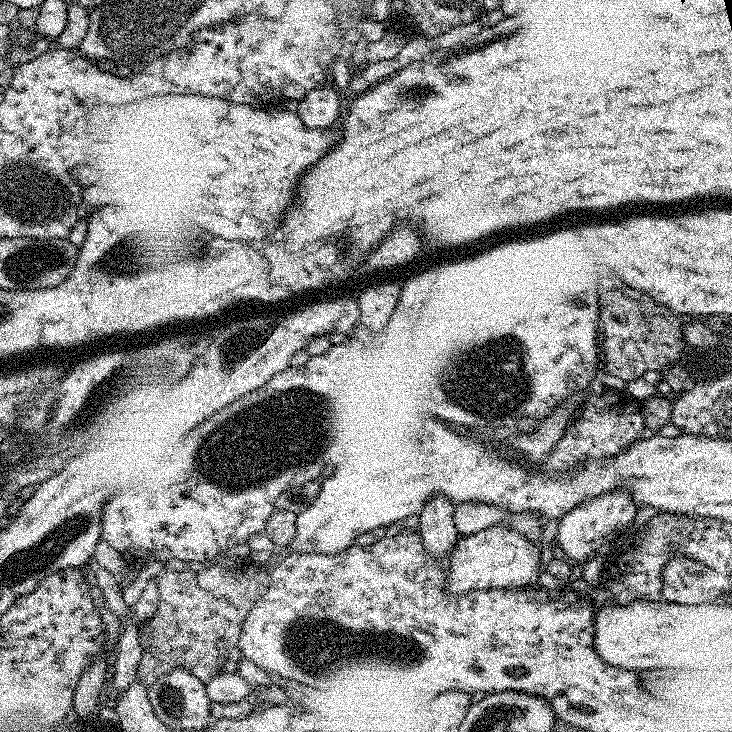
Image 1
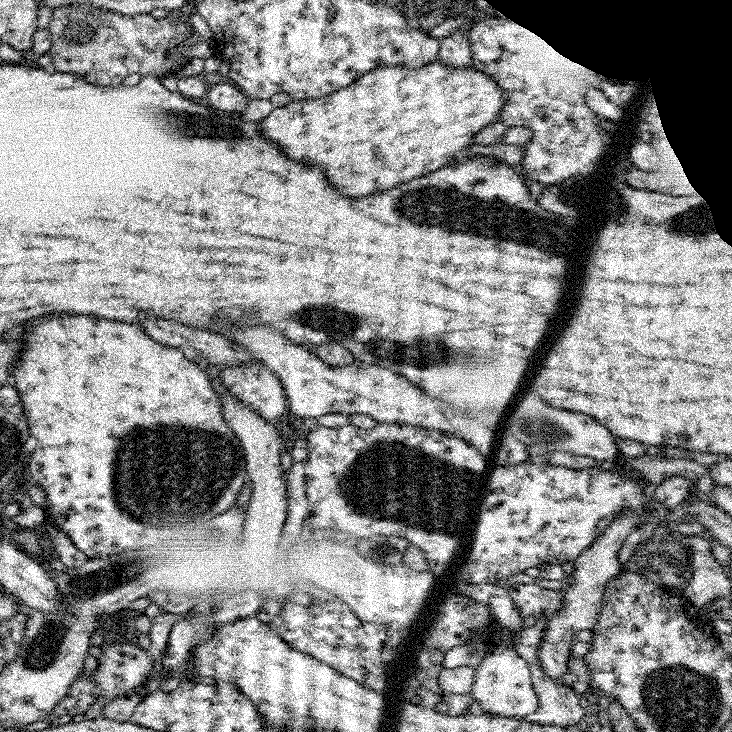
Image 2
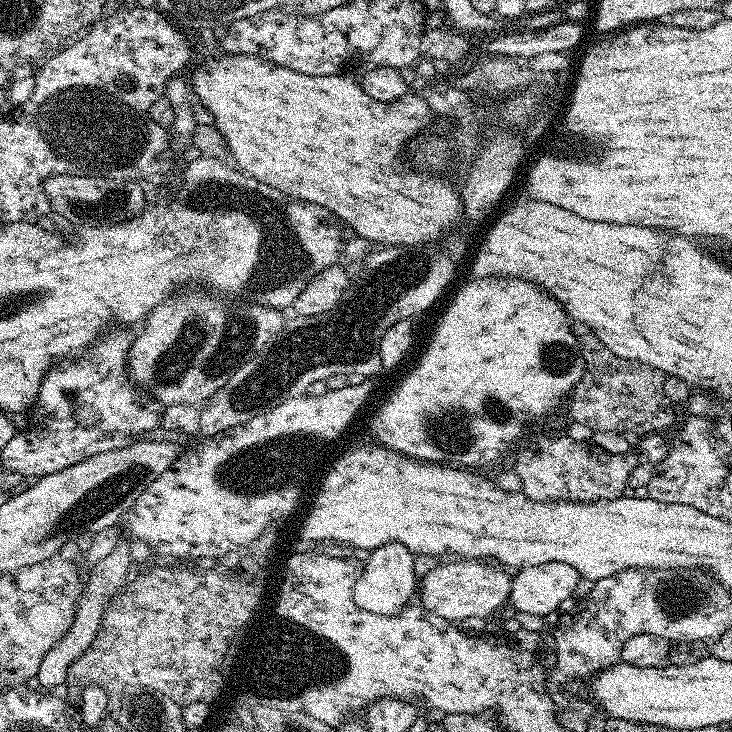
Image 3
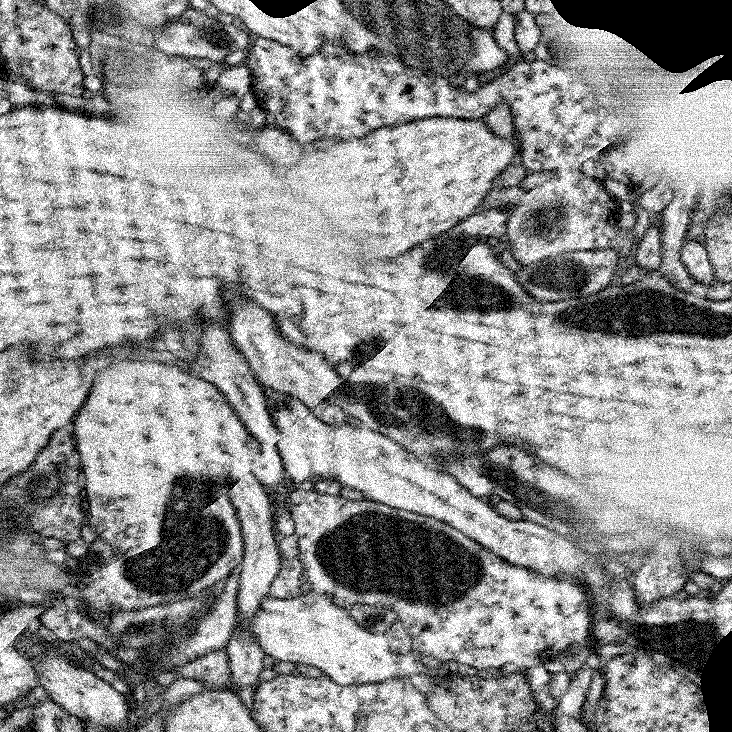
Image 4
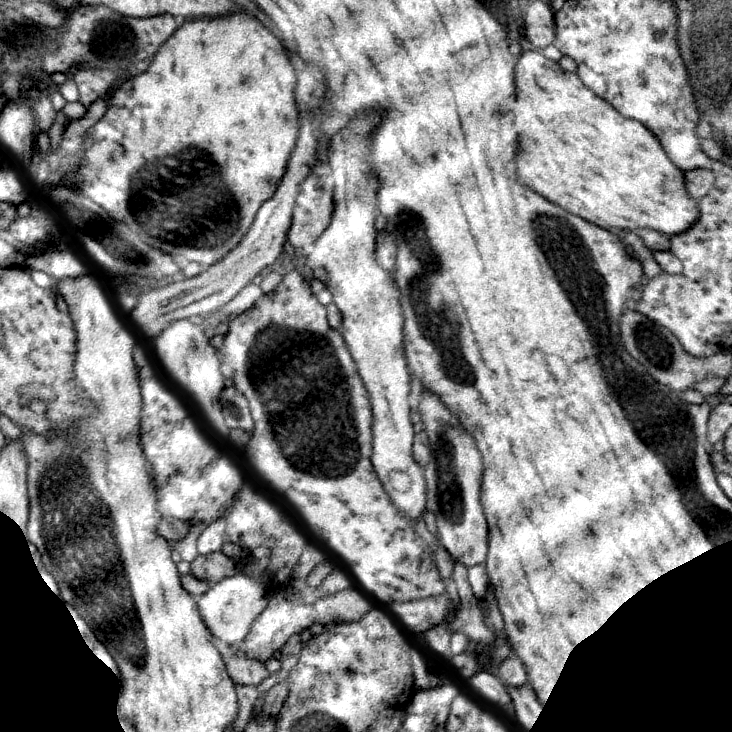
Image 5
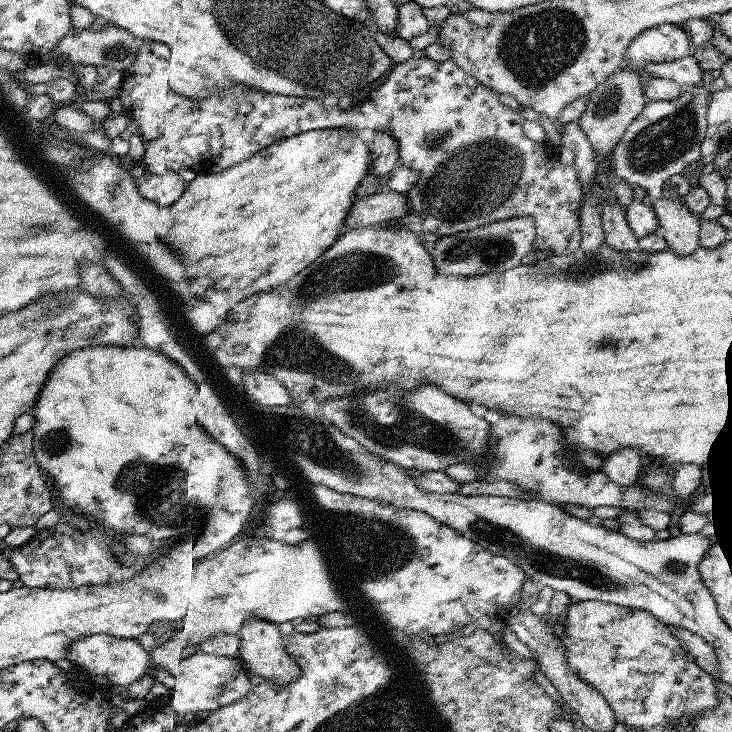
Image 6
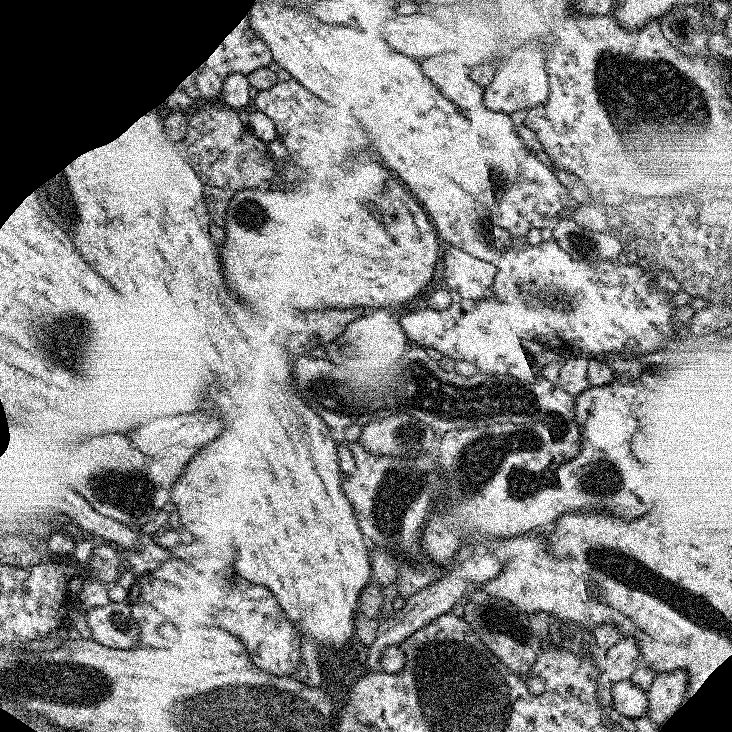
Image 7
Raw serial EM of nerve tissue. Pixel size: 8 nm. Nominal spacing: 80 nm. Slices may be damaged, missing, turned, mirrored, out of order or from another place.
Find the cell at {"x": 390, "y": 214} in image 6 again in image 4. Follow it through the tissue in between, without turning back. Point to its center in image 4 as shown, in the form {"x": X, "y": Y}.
{"x": 504, "y": 198}

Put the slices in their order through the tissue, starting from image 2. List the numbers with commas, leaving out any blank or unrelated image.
2, 5, 4, 1, 6, 3, 7

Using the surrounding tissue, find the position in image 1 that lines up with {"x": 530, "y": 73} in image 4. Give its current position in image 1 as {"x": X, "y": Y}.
{"x": 59, "y": 64}

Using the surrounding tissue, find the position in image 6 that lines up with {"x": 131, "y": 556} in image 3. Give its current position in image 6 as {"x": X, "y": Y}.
{"x": 502, "y": 608}

